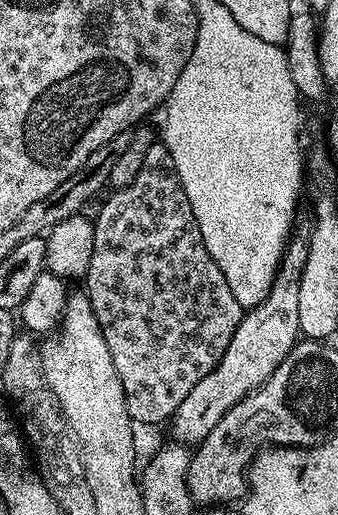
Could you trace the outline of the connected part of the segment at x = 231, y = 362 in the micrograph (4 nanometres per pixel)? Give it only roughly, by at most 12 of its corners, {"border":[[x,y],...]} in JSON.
{"border":[[292,234],[271,288],[177,405],[198,445],[300,342],[310,241]]}

